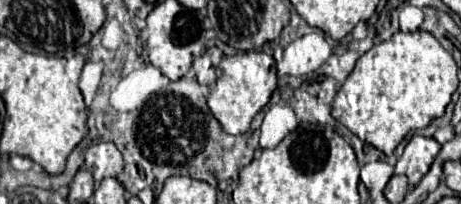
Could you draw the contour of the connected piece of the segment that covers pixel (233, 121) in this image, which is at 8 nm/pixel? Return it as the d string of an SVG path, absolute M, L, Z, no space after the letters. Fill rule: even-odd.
M243 51L233 57L225 57L217 65L217 83L207 99L207 105L213 117L221 123L225 133L231 135L247 133L253 117L269 103L275 87L277 87L275 59L263 51Z

